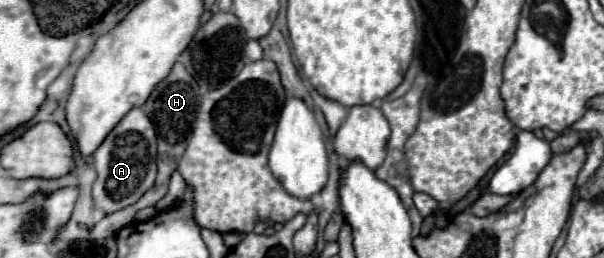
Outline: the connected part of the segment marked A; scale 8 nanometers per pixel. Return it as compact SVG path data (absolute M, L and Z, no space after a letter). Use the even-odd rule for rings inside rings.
M131 109L115 129L103 139L103 143L95 151L95 169L97 181L93 183L93 201L97 209L105 213L119 211L131 203L135 203L147 189L153 187L157 175L157 137L151 121L143 113L143 109Z

